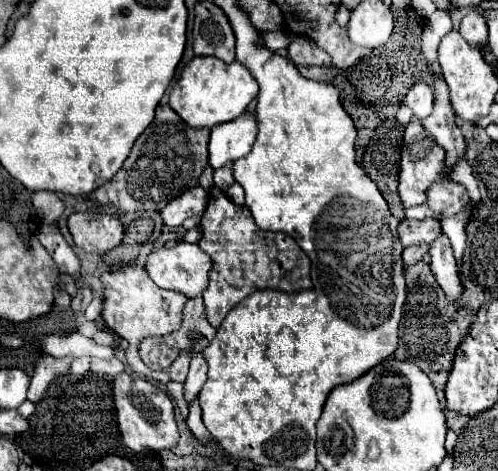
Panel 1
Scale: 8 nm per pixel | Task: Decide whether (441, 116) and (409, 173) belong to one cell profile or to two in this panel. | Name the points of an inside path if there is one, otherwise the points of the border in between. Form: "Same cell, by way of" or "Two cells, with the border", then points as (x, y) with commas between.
Two cells, with the border (420, 126), (424, 129), (427, 129), (434, 136), (434, 139), (436, 139), (436, 141), (445, 149), (445, 164), (449, 172)

